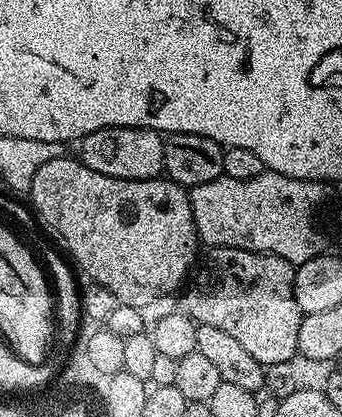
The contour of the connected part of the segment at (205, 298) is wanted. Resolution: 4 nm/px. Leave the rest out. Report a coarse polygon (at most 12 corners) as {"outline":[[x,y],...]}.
{"outline":[[212,247],[186,314],[263,368],[298,355],[285,255]]}

